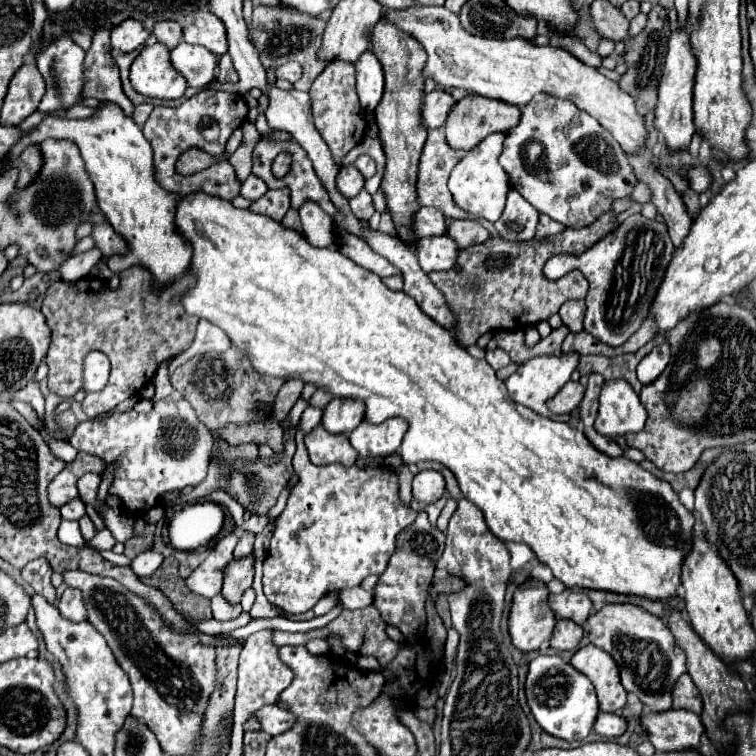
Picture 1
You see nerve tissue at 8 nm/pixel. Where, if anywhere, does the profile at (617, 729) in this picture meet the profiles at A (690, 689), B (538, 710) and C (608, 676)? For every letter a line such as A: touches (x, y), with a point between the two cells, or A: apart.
A: apart
B: touches (595, 720)
C: touches (610, 712)

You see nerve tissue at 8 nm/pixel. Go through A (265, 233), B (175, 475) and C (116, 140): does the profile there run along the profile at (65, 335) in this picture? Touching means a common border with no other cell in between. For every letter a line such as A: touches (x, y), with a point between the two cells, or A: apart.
A: touches (186, 293)
B: touches (156, 367)
C: touches (144, 268)

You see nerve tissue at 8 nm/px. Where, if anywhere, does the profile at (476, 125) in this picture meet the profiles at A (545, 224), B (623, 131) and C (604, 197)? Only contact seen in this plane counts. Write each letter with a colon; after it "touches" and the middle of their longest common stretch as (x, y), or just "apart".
A: apart
B: touches (495, 99)
C: touches (517, 122)

